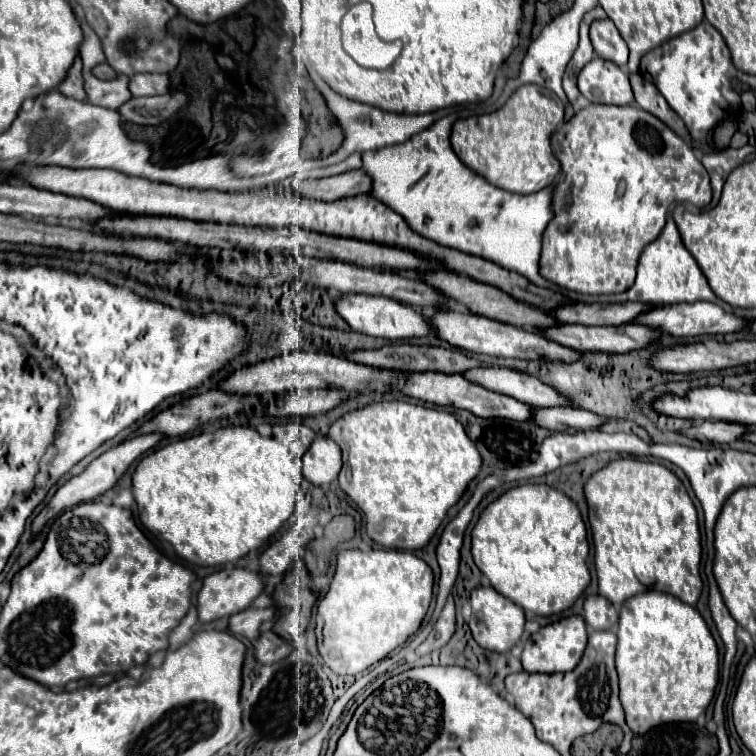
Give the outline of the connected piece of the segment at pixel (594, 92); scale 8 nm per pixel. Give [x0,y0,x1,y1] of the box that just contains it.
[578,58,634,106]

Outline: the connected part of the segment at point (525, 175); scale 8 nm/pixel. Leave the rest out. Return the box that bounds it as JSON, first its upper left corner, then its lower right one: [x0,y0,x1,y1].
[450,84,564,194]

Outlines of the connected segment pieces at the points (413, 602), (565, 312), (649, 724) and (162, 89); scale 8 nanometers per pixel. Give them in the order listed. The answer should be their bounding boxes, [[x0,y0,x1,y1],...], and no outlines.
[[316,550,432,674],[556,302,654,326],[616,592,718,734],[130,74,170,96]]

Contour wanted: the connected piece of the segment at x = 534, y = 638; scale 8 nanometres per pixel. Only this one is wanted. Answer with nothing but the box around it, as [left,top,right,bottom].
[522,616,588,674]

